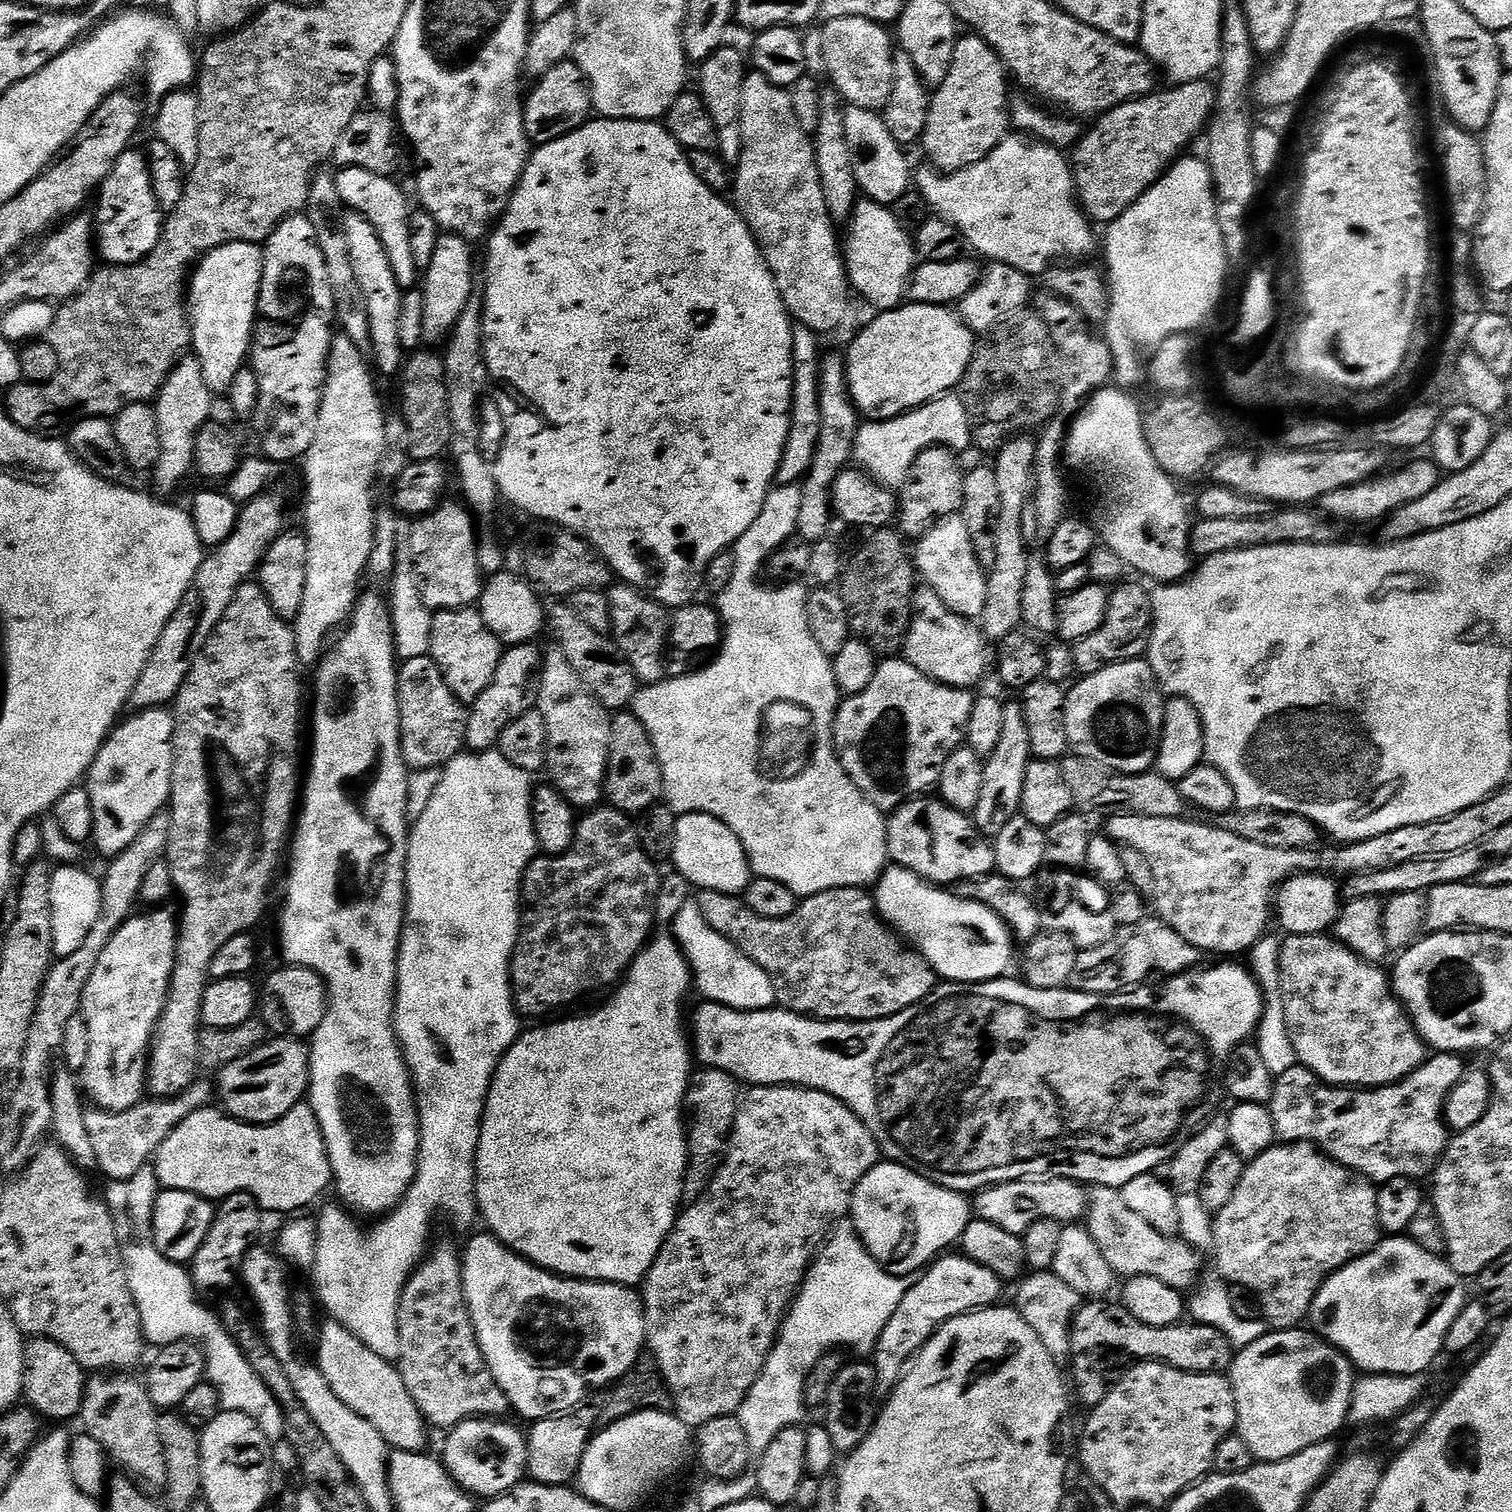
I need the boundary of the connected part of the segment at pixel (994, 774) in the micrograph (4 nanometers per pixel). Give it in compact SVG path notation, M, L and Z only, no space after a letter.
M1005 703L1002 739L998 742L994 754L984 761L982 774L982 794L978 797L978 806L970 813L983 836L995 838L1002 834L1002 830L1010 823L1010 818L1021 815L1020 803L1022 802L1022 786L1026 782L1028 763L1033 760L1030 750L1030 733L1026 730L1023 703Z

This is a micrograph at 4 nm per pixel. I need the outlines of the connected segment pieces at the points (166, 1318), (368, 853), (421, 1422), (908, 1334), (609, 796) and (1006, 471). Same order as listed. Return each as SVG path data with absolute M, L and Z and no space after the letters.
M145 1166L125 1180L113 1180L107 1185L108 1196L106 1203L108 1209L112 1211L114 1218L114 1230L118 1230L118 1242L120 1243L120 1253L124 1259L124 1269L128 1271L128 1285L132 1291L134 1302L138 1306L138 1314L142 1322L144 1339L149 1345L163 1346L173 1344L179 1340L191 1340L200 1345L204 1350L204 1357L208 1359L206 1369L207 1383L213 1384L220 1395L220 1406L226 1412L241 1412L247 1416L256 1416L256 1400L265 1400L264 1408L268 1412L276 1412L278 1405L272 1399L270 1390L250 1370L250 1362L242 1354L242 1350L234 1342L234 1338L229 1334L224 1325L220 1323L219 1315L215 1311L211 1312L208 1308L200 1305L201 1297L192 1286L192 1278L187 1267L170 1262L152 1244L152 1219L154 1218L154 1202L156 1196L161 1192L160 1179L156 1177L155 1167Z
M361 595L356 601L356 607L352 609L352 615L346 627L335 637L335 640L331 647L329 647L327 651L325 651L324 655L321 656L320 663L315 665L314 668L314 672L316 672L316 697L314 697L313 700L311 697L310 700L310 708L312 704L312 761L308 764L308 785L306 785L305 788L303 785L302 803L299 805L298 819L294 824L294 836L296 832L296 841L292 844L292 861L288 864L288 905L285 906L284 917L280 920L280 948L284 951L283 963L285 965L293 968L309 968L311 972L317 972L317 974L320 975L321 980L324 981L324 987L328 990L328 1009L322 1018L322 1022L318 1026L318 1030L312 1033L310 1037L310 1059L308 1061L309 1086L307 1099L310 1101L314 1114L318 1118L318 1126L322 1130L322 1136L326 1142L328 1153L330 1154L334 1192L336 1188L337 1194L341 1196L339 1199L343 1201L343 1203L347 1205L353 1213L359 1214L361 1217L372 1216L371 1218L379 1218L391 1212L392 1209L397 1208L400 1204L400 1200L410 1190L410 1186L416 1177L416 1159L420 1156L420 1112L416 1109L416 1089L412 1083L412 1073L408 1070L408 1063L404 1061L404 1051L401 1050L400 1041L396 1038L396 1021L394 1019L396 1015L396 967L398 966L398 958L400 957L400 939L404 936L404 926L406 923L406 897L408 894L408 833L410 831L410 825L407 820L407 782L410 769L407 762L404 761L402 746L400 745L400 673L398 671L396 643L392 637L392 614L386 603L385 597L383 595Z
M328 1318L325 1321L318 1336L314 1362L322 1370L323 1377L334 1394L356 1414L366 1418L382 1434L383 1440L391 1449L425 1451L429 1447L430 1428L414 1398L410 1398L410 1390L406 1390L406 1382L402 1382L402 1374L397 1365L370 1350L337 1320Z
M944 1254L939 1257L913 1283L912 1288L902 1298L898 1310L894 1310L894 1318L886 1322L886 1330L875 1337L876 1353L870 1357L870 1363L876 1369L877 1397L887 1398L898 1386L900 1377L916 1359L916 1353L924 1348L926 1341L942 1327L947 1320L964 1316L982 1308L993 1307L1000 1296L1002 1281L986 1266L969 1260L963 1254Z
M620 710L612 716L610 734L610 758L608 776L604 779L604 794L607 803L620 812L639 814L661 803L664 794L664 779L656 751L646 726L631 710Z
M1021 434L1008 441L995 453L994 478L998 481L998 522L994 530L994 566L987 573L988 585L986 586L986 606L978 618L980 629L984 631L989 641L999 642L1004 640L1022 624L1022 590L1026 586L1026 570L1030 559L1030 545L1023 541L1022 522L1023 512L1030 508L1030 497L1034 492L1034 473L1036 470L1036 440L1031 435Z

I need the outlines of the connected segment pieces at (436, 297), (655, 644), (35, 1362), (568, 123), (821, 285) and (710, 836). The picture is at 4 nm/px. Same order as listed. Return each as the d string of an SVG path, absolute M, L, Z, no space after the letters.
M443 233L437 240L432 262L425 269L421 285L423 294L423 341L425 343L443 343L451 335L454 325L461 317L474 291L472 284L472 248L471 243L452 233Z
M613 583L607 589L610 602L611 635L620 652L630 662L637 681L641 685L657 684L665 679L664 651L670 648L670 612L663 604L643 593L631 584Z
M32 1338L24 1346L24 1394L27 1407L39 1414L45 1421L73 1420L80 1414L86 1369L80 1365L78 1358L53 1340Z
M575 62L554 66L535 81L536 89L529 91L524 105L524 125L533 145L549 144L588 123L593 115L592 89Z
M752 70L747 73L742 82L742 110L740 111L740 133L742 134L742 154L740 163L734 168L734 207L739 212L740 217L746 222L746 226L752 231L752 237L756 240L756 245L760 248L760 253L764 255L764 260L768 263L770 274L780 291L782 302L788 308L789 317L797 325L808 327L817 334L832 332L848 316L848 296L850 297L850 285L848 283L848 269L844 266L844 254L841 241L836 240L837 225L834 223L832 215L826 210L826 198L822 195L822 178L818 178L818 166L816 165L816 146L813 137L802 126L798 126L798 118L794 118L794 102L789 89L779 88L770 78L766 78L761 72Z
M701 812L677 819L671 863L676 864L675 871L698 890L740 896L747 892L754 879L742 842L738 842L738 838L725 824L718 822L718 818Z

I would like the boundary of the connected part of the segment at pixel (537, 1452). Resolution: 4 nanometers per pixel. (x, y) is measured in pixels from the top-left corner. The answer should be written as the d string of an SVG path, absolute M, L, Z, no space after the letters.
M592 1402L577 1406L570 1412L537 1420L527 1429L528 1438L528 1471L527 1475L535 1483L546 1486L568 1486L580 1475L580 1463L586 1446L592 1441L597 1431L602 1412Z

